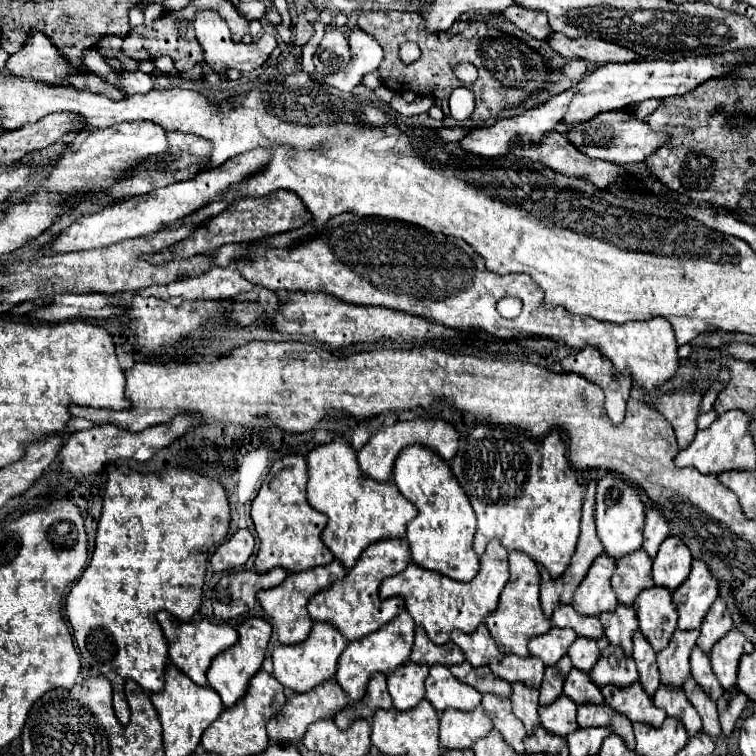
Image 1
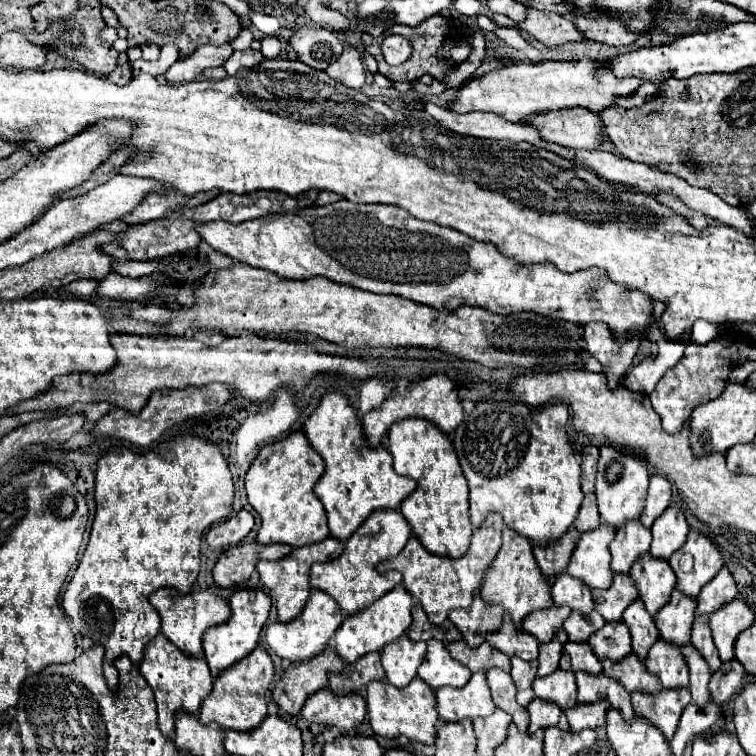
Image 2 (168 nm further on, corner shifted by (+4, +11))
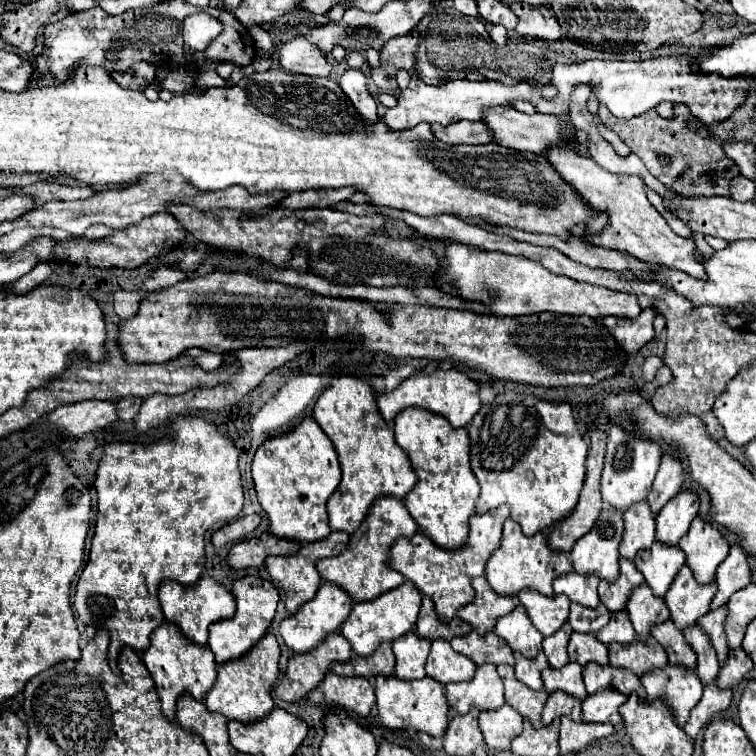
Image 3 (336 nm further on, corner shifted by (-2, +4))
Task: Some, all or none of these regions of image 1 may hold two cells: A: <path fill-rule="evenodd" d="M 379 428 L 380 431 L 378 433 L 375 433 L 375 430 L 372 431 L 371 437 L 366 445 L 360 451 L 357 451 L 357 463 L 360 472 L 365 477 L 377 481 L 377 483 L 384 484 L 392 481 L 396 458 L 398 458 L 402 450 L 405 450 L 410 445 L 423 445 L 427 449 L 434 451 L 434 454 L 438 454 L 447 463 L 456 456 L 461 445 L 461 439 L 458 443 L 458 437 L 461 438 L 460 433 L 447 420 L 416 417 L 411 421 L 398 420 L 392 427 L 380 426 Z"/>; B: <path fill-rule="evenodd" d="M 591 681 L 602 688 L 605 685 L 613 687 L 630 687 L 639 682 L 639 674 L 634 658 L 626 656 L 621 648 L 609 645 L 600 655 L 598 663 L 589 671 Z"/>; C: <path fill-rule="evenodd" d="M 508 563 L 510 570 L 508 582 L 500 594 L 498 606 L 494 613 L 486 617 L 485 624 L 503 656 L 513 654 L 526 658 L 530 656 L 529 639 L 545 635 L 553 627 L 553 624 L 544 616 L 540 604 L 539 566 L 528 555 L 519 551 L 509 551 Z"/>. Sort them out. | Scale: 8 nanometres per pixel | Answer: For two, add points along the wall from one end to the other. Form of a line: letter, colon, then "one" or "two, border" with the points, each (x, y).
A: one
B: one
C: one

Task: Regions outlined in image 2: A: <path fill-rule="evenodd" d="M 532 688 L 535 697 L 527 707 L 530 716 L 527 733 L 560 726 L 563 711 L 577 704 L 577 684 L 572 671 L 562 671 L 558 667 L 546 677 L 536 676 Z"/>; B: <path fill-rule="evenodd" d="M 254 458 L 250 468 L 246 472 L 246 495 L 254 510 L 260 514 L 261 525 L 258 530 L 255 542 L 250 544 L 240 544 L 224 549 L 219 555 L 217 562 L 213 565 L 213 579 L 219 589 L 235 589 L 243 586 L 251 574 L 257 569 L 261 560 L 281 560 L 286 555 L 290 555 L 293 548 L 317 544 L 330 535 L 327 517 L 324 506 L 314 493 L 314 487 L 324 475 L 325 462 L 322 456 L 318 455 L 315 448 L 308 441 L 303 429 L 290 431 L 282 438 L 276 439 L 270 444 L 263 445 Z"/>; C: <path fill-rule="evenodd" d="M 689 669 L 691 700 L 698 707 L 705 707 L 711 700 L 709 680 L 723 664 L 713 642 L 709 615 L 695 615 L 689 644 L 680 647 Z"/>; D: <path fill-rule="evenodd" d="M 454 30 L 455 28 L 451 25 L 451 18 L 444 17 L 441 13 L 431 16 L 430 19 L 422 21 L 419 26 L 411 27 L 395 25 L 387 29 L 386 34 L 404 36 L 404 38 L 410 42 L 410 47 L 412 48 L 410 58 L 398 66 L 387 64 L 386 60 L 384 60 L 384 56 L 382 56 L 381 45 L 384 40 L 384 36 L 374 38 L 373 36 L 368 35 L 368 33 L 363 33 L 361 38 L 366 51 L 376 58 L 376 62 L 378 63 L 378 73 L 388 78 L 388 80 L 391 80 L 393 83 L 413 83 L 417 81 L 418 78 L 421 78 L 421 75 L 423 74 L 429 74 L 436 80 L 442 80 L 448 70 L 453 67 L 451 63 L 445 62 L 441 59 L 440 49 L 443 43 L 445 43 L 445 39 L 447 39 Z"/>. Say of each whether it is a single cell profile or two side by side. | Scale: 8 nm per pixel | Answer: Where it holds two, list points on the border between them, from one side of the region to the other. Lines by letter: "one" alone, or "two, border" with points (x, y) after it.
A: two, border (535, 697), (554, 702), (562, 711)
B: two, border (255, 542), (263, 544), (287, 543), (293, 547)
C: two, border (688, 644), (698, 651), (713, 672)
D: one

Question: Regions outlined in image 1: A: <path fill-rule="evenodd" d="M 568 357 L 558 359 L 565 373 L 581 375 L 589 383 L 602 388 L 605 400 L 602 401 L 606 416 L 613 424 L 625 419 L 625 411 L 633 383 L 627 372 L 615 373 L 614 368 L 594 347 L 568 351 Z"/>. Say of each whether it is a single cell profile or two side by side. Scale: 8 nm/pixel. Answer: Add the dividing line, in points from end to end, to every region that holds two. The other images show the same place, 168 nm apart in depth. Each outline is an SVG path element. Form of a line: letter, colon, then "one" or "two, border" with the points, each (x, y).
A: one

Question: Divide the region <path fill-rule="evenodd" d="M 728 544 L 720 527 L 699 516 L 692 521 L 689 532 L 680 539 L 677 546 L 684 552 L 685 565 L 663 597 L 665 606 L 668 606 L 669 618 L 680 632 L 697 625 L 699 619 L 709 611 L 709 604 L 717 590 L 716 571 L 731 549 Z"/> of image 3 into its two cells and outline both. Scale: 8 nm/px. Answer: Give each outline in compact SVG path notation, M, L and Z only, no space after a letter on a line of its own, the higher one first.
M697 516L677 546L684 552L685 565L692 571L696 582L708 586L715 582L718 566L730 552L728 544L720 527Z
M688 565L682 566L670 590L664 595L669 618L677 630L689 630L709 611L709 604L717 590L716 582L700 586Z

